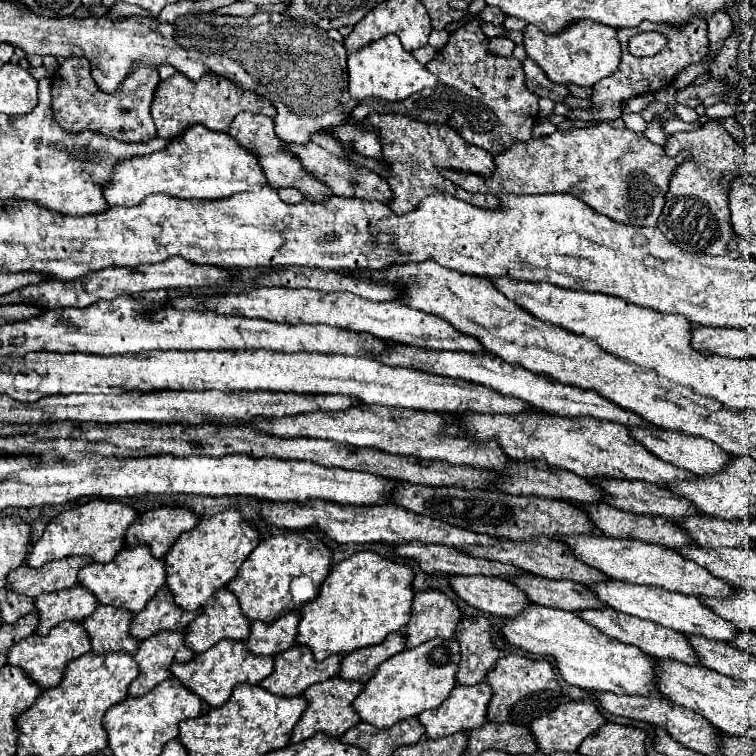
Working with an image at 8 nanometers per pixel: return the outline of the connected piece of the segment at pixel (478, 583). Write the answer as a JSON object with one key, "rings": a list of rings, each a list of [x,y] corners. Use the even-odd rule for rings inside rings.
{"rings":[[[449,577],[451,587],[459,597],[463,597],[471,607],[481,611],[501,615],[501,617],[517,617],[529,605],[533,605],[527,593],[521,593],[511,581],[497,577]]]}

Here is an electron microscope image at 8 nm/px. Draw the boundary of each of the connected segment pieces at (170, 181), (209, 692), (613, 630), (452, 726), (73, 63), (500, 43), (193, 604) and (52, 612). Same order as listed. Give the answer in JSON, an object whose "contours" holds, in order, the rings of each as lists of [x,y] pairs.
{"contours":[[[[191,125],[169,147],[149,153],[147,157],[127,157],[113,169],[113,177],[103,185],[105,201],[115,207],[139,205],[147,195],[165,193],[177,199],[223,199],[241,191],[253,191],[255,185],[265,185],[265,175],[257,159],[247,153],[237,141],[225,133]]],[[[221,639],[211,649],[197,653],[189,663],[173,663],[171,673],[183,685],[195,691],[201,699],[205,699],[211,707],[219,707],[231,697],[237,685],[245,681],[255,685],[255,683],[261,683],[265,677],[269,677],[273,673],[273,657],[261,657],[261,655],[249,653],[249,647],[245,645],[245,641]]],[[[587,609],[587,611],[581,611],[577,613],[581,619],[585,619],[587,623],[595,625],[599,631],[607,633],[609,637],[613,639],[619,639],[623,643],[629,643],[629,645],[635,645],[639,647],[641,651],[653,655],[653,657],[659,657],[659,659],[673,659],[673,661],[679,661],[679,663],[685,663],[685,665],[699,665],[703,667],[699,661],[697,661],[697,653],[693,653],[691,645],[689,645],[689,639],[683,635],[683,633],[677,633],[673,629],[665,629],[661,625],[653,625],[651,621],[641,621],[639,617],[629,617],[625,613],[617,613],[615,609],[601,609],[601,611],[595,611],[595,609]]],[[[477,683],[473,687],[457,685],[449,699],[419,715],[419,721],[427,729],[427,737],[439,739],[457,731],[471,731],[487,721],[487,707],[493,697],[489,683]]],[[[69,57],[59,65],[57,73],[53,75],[53,117],[69,133],[95,131],[113,137],[117,141],[155,139],[157,131],[149,115],[149,105],[157,81],[161,79],[155,65],[139,65],[137,69],[133,69],[133,73],[129,73],[129,77],[125,77],[117,93],[101,93],[101,89],[93,85],[87,59]]],[[[493,37],[493,39],[489,39],[489,51],[493,55],[509,57],[513,53],[513,47],[515,47],[515,43],[511,39],[507,39],[507,37]]],[[[235,509],[201,519],[199,525],[183,533],[165,555],[167,585],[173,591],[177,605],[187,611],[201,607],[217,589],[225,587],[237,575],[241,563],[257,545],[259,539],[251,539],[247,535],[245,517]]],[[[75,585],[65,591],[57,593],[45,593],[35,599],[35,607],[39,613],[39,635],[47,635],[51,627],[71,619],[71,621],[83,621],[89,617],[97,607],[97,597],[89,593],[89,589],[81,589],[81,585]]]]}

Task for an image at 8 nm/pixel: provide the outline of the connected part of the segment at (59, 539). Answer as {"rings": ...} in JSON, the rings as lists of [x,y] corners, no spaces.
{"rings":[[[91,499],[85,505],[67,509],[45,527],[45,533],[33,545],[27,565],[43,567],[53,559],[63,559],[73,555],[89,555],[97,563],[109,563],[125,547],[125,533],[135,519],[137,519],[137,511],[131,505],[119,501],[107,501],[107,499]]]}

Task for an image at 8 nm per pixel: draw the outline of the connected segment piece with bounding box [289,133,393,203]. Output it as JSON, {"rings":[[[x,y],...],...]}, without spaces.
{"rings":[[[313,133],[311,141],[307,141],[305,145],[289,145],[289,149],[293,149],[293,153],[297,153],[297,159],[301,161],[301,165],[305,165],[305,171],[313,173],[313,177],[317,177],[319,181],[325,181],[325,185],[329,185],[329,189],[333,189],[335,195],[341,197],[359,197],[359,199],[371,199],[371,201],[381,201],[387,203],[391,199],[391,189],[385,181],[381,181],[379,175],[361,169],[361,167],[353,167],[349,165],[343,155],[341,149],[333,143],[333,133]]]}

